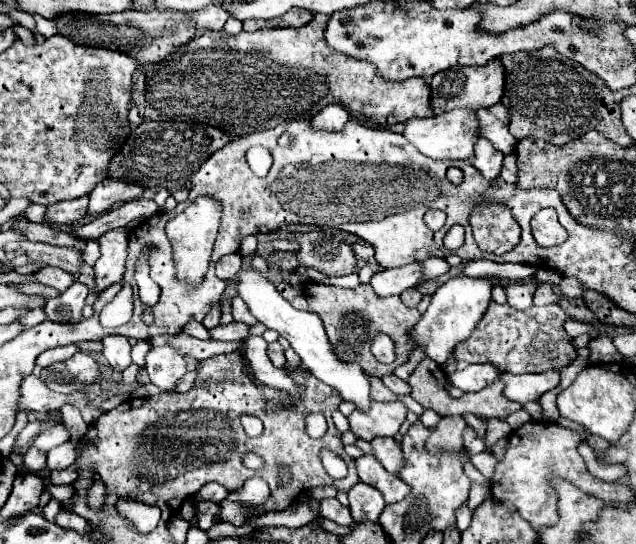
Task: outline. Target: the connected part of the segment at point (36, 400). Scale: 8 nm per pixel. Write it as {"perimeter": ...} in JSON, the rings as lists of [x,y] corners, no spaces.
{"perimeter":[[[36,375],[22,379],[18,411],[26,411],[26,413],[58,411],[62,407],[62,403],[66,403],[66,401],[76,407],[82,407],[86,403],[86,395],[84,393],[72,393],[72,395],[54,393]]]}

